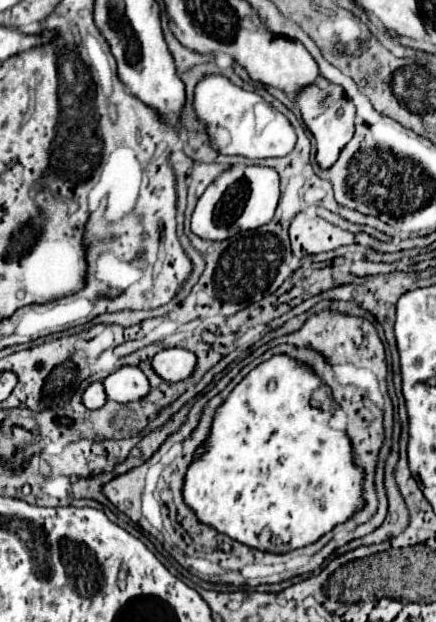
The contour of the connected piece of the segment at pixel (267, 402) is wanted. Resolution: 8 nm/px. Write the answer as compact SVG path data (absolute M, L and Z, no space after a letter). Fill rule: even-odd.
M273 355L259 363L217 407L211 433L205 443L197 447L195 457L187 467L183 501L201 523L259 551L289 553L317 543L333 527L345 523L365 507L365 471L355 463L349 435L329 427L333 407L335 401L331 391L323 387L321 377L309 365L289 355ZM269 381L275 381L273 389L269 389ZM263 529L271 533L267 547L259 541Z

